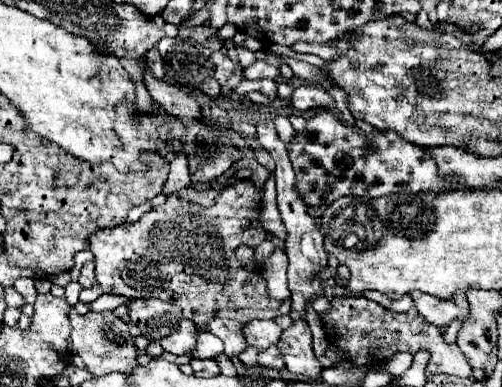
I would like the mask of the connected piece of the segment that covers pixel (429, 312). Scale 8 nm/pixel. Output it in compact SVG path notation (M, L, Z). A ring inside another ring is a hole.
M412 291L410 295L417 311L428 323L436 323L440 329L446 329L448 323L456 317L460 317L462 321L468 319L470 307L468 307L464 291L458 291L456 297L452 297L452 299L436 299L436 297L432 297L428 293L420 293L420 291Z

